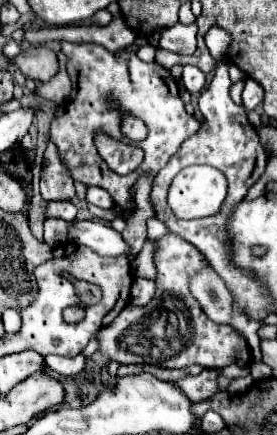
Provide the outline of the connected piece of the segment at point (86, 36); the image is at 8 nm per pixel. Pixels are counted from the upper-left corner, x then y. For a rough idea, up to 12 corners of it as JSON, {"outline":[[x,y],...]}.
{"outline":[[115,18],[107,26],[81,24],[27,30],[23,42],[97,42],[111,52],[135,42]]}

